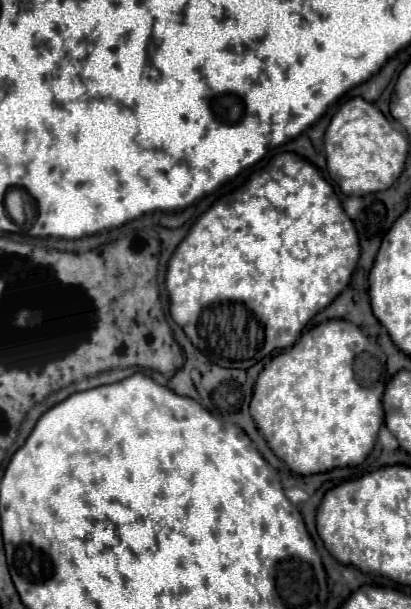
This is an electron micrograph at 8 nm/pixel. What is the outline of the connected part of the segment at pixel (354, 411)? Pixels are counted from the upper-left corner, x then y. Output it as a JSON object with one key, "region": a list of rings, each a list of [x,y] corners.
{"region":[[[326,320],[298,338],[298,342],[276,354],[258,374],[250,400],[250,414],[266,438],[272,452],[284,460],[290,470],[308,476],[332,468],[356,466],[372,450],[378,428],[384,422],[380,398],[388,378],[384,378],[384,352],[356,324],[346,320]]]}

